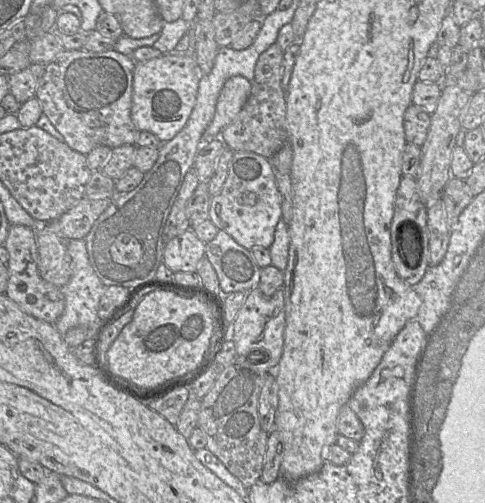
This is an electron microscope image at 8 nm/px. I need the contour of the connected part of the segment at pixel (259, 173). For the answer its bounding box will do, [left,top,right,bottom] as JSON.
[209,152,281,250]

